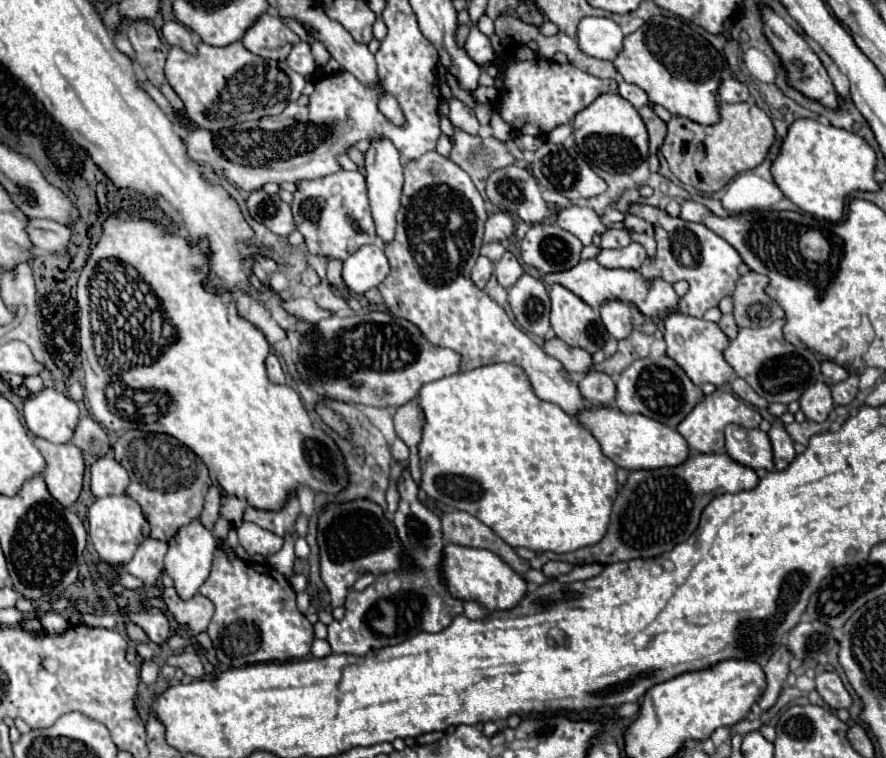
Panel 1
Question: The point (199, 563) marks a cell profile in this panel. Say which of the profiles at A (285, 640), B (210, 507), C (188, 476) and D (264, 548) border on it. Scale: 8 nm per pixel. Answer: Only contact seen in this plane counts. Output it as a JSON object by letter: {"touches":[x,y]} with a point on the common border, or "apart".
{"A":{"touches":[210,570]},"B":{"touches":[203,525]},"C":{"touches":[180,528]},"D":"apart"}

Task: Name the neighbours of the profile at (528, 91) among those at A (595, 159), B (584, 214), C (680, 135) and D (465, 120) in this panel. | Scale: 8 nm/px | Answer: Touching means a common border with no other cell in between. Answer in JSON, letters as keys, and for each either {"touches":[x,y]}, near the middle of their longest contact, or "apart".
{"A":{"touches":[590,103]},"B":"apart","C":"apart","D":"apart"}

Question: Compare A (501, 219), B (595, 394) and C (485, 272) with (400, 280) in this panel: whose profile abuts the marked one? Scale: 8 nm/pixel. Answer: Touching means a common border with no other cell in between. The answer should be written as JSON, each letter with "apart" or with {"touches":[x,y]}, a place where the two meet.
{"A":{"touches":[484,227]},"B":{"touches":[581,393]},"C":{"touches":[470,273]}}

